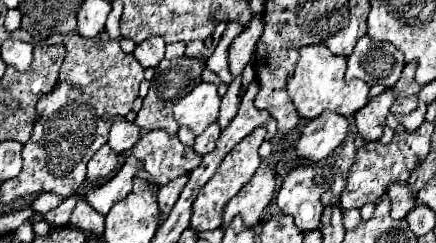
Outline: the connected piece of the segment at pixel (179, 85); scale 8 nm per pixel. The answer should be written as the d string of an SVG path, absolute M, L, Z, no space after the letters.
M180 56L180 58L164 58L158 68L154 78L150 80L150 90L148 96L144 98L144 104L140 108L138 114L138 122L144 130L152 130L152 128L160 128L166 130L170 134L170 106L172 102L180 100L182 96L186 96L188 92L192 92L194 86L198 86L202 82L202 70L206 68L206 60L202 58L190 58L190 56Z

